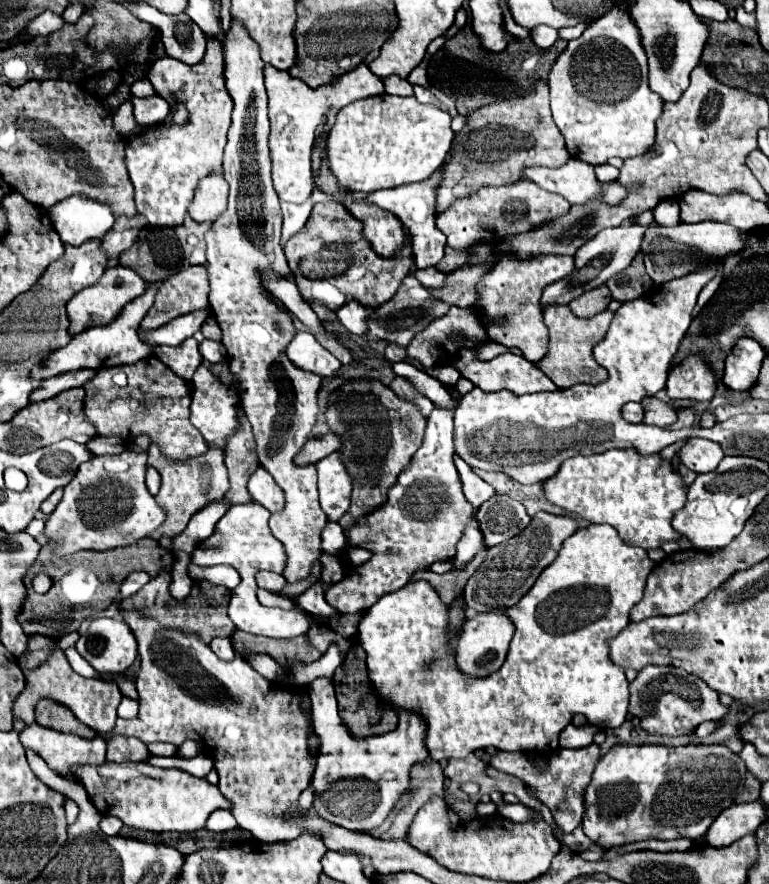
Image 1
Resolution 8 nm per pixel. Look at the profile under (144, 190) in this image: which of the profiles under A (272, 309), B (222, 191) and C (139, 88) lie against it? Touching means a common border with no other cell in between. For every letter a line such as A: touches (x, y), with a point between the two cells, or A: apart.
A: touches (232, 102)
B: touches (196, 189)
C: touches (151, 83)

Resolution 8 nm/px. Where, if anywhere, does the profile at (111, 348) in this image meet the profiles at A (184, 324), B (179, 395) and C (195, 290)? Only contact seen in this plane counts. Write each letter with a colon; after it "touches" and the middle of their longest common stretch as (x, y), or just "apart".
A: touches (147, 342)
B: touches (126, 364)
C: touches (148, 309)

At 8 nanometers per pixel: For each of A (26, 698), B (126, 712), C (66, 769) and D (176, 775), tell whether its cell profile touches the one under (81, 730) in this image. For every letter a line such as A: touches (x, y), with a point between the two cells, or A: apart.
A: touches (80, 720)
B: apart
C: touches (75, 735)
D: apart

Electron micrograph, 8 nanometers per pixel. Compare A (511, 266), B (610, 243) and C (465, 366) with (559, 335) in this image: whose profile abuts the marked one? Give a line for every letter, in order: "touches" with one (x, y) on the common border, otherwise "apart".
A: touches (547, 335)
B: touches (555, 305)
C: touches (545, 375)

